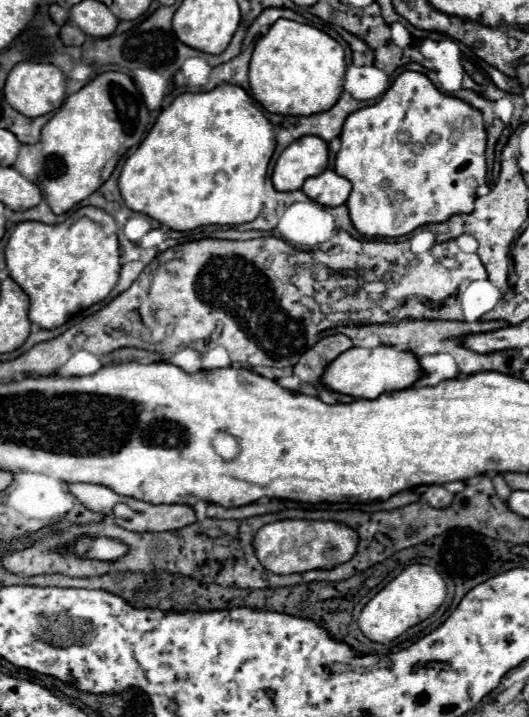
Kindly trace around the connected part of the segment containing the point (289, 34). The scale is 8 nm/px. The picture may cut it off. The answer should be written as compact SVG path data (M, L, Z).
M277 20L255 44L248 78L253 98L275 114L311 116L325 112L343 92L345 58L343 48L329 34L309 24Z

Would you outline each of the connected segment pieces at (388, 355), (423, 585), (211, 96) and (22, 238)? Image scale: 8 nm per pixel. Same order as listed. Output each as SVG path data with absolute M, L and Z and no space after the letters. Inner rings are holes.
M393 346L377 348L349 348L323 372L323 386L339 394L349 394L355 398L379 398L383 392L395 392L411 388L421 376L417 358L407 350L397 350Z
M411 564L369 600L369 604L363 608L359 616L359 628L369 640L389 644L415 624L429 618L443 604L445 594L445 580L439 576L435 568L427 564Z
M221 84L211 92L185 92L159 114L147 138L127 158L119 176L119 190L133 212L147 214L171 230L185 232L209 224L245 224L255 220L263 208L265 174L273 150L273 126L243 88Z
M69 216L61 224L19 222L9 236L5 260L11 278L31 300L29 320L39 328L63 326L77 312L105 300L121 270L117 224L111 216Z

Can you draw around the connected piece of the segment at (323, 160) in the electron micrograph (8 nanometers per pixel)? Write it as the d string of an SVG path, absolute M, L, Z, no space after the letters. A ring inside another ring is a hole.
M303 136L295 140L279 156L273 170L273 186L279 192L293 192L311 176L319 176L327 168L327 142L317 136Z

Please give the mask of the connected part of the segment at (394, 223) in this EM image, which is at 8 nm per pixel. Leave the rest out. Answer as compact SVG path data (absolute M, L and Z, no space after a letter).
M401 72L379 102L351 112L339 138L341 150L335 158L335 172L353 186L345 204L351 224L367 238L399 238L419 226L447 222L455 214L473 212L477 188L485 184L487 178L487 132L481 112L437 90L421 72Z

